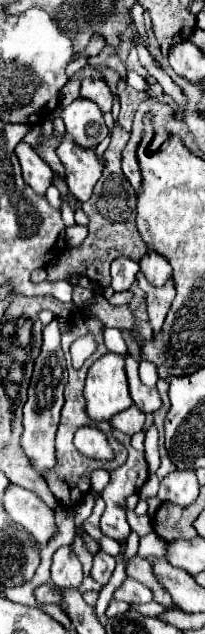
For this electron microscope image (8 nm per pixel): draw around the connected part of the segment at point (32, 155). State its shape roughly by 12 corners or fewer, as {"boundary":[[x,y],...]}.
{"boundary":[[26,142],[16,146],[24,182],[38,196],[52,184],[52,170]]}

